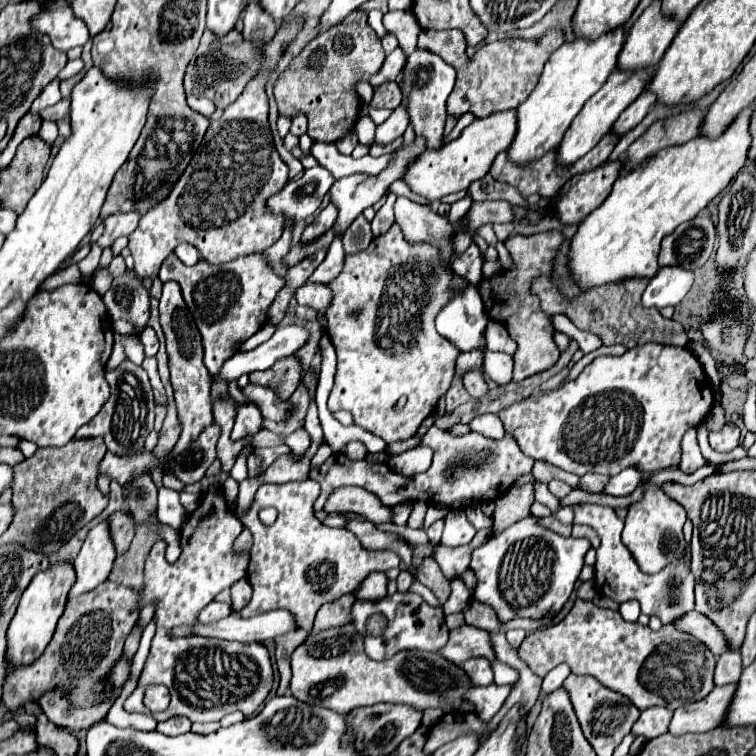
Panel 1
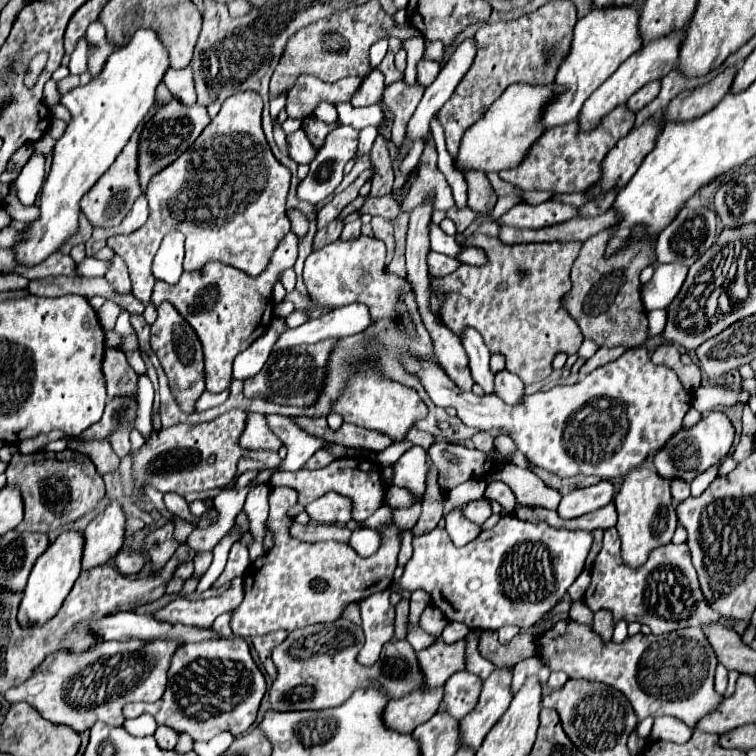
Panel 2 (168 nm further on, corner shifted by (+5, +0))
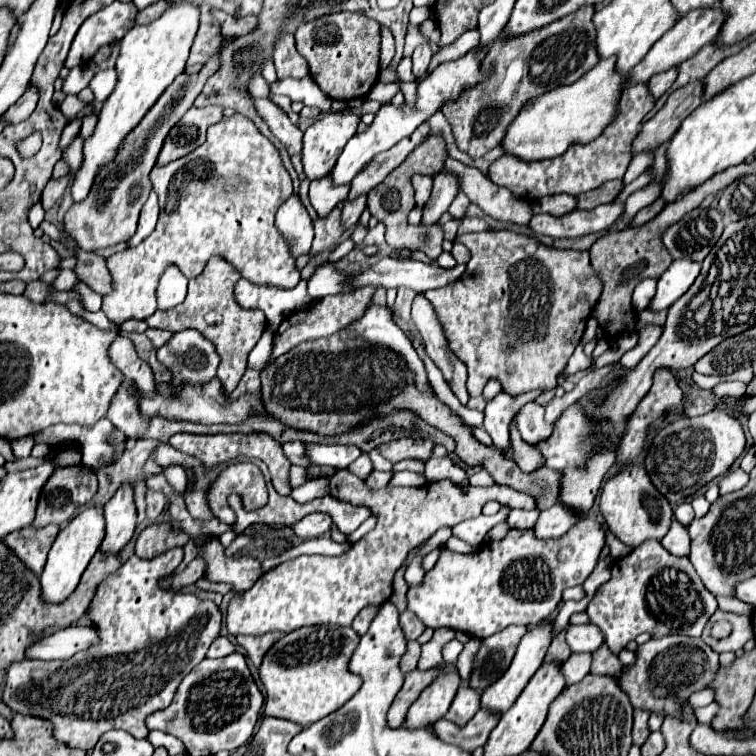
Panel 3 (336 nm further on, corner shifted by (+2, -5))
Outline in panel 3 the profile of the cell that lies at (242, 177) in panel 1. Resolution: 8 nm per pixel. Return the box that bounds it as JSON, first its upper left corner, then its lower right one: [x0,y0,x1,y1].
[103,115,301,323]

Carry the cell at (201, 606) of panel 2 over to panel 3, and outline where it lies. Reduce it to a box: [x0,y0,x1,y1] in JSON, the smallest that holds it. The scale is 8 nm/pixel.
[3,547,221,749]

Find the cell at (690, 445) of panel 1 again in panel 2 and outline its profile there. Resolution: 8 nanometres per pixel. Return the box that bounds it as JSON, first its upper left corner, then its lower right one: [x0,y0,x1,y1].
[670,482,690,504]

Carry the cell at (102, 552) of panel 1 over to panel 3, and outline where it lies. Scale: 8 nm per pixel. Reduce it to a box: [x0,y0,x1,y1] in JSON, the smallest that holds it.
[99,483,137,555]

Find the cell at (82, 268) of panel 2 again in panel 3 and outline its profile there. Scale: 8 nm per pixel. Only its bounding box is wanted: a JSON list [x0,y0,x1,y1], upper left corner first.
[53,269,80,291]

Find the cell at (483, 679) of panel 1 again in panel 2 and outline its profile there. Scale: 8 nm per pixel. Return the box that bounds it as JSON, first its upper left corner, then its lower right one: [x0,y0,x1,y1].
[444,670,482,720]

